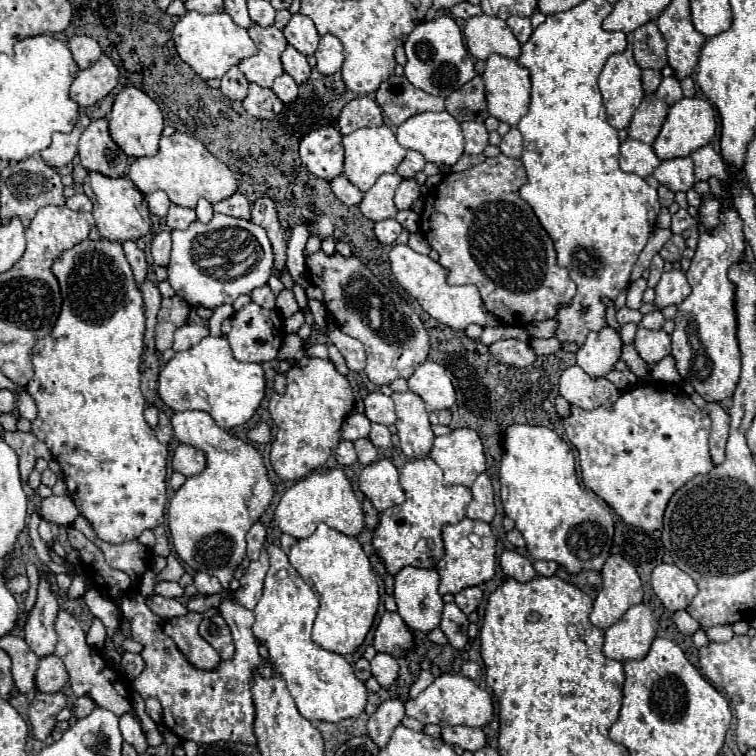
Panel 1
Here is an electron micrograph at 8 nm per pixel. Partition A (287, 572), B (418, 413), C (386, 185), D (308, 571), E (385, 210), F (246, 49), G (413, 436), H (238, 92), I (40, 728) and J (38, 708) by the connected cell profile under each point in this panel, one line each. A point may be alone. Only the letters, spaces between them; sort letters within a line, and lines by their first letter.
A
B G
C E
D
F
H
I J

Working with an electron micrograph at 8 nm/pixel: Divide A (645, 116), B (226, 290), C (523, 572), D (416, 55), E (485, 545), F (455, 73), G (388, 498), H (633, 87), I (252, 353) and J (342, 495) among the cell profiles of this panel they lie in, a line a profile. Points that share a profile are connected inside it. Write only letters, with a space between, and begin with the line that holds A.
A
B
C
D F
E
G
H
I
J

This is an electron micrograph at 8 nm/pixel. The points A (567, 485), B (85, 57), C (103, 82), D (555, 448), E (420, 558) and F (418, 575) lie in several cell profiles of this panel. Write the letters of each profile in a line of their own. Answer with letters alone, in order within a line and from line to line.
A D
B
C
E
F

